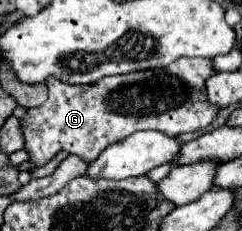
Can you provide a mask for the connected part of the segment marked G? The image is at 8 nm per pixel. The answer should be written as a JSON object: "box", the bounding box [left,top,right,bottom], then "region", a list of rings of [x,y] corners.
{"box":[20,57,220,167],"region":[[[178,57],[166,69],[148,69],[126,75],[104,77],[90,85],[68,85],[48,79],[48,99],[28,109],[20,119],[24,151],[36,167],[46,165],[62,149],[92,161],[112,141],[124,139],[134,131],[160,131],[170,137],[210,125],[220,107],[210,105],[204,93],[204,79],[214,75],[210,59]]]}

